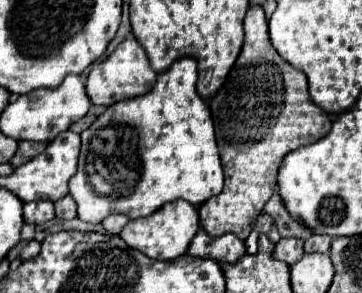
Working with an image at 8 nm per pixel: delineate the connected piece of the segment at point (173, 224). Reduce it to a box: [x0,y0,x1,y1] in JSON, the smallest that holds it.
[120,200,200,260]

